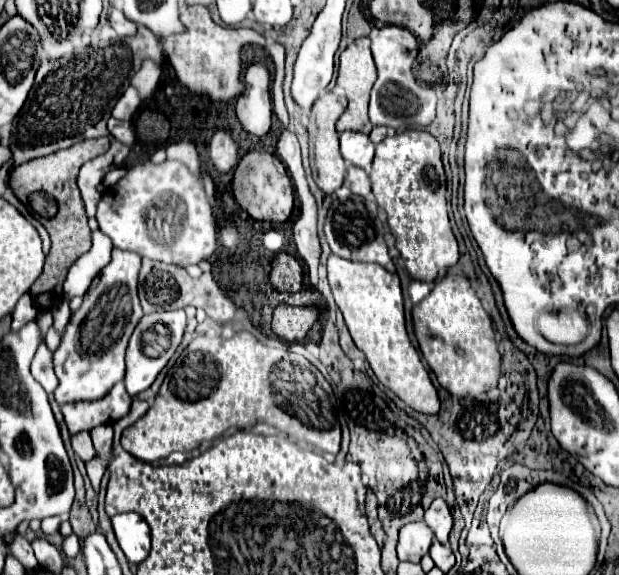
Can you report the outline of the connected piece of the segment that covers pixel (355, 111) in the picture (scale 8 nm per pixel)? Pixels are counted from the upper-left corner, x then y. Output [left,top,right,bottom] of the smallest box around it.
[337,38,377,132]

